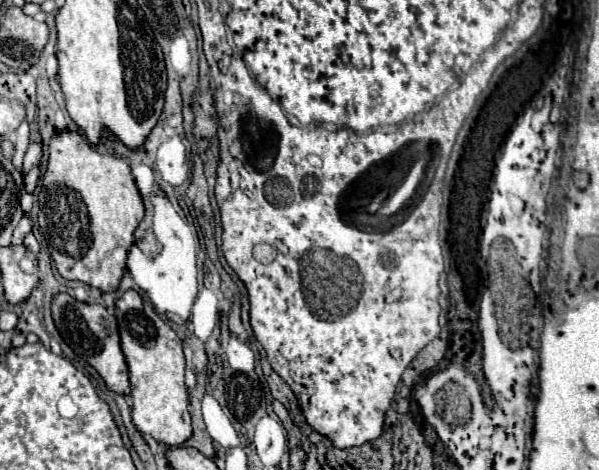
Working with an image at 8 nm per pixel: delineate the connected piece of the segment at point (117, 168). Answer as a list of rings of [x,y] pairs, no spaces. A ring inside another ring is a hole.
[[[57,133],[49,143],[49,163],[39,191],[39,227],[47,233],[49,253],[57,265],[57,271],[65,279],[77,279],[105,293],[117,291],[125,273],[129,247],[135,243],[133,231],[143,219],[143,199],[133,181],[131,169],[125,159],[117,159],[111,153],[97,151],[95,145],[85,141],[79,133]]]

